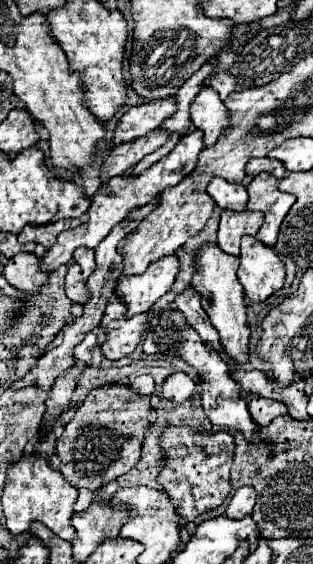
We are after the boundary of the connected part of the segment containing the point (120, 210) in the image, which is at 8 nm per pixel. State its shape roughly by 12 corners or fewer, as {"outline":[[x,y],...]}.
{"outline":[[194,129],[142,173],[112,177],[90,199],[88,221],[62,231],[42,257],[54,271],[94,249],[130,209],[178,185],[198,165]]}

